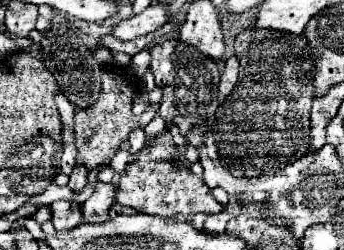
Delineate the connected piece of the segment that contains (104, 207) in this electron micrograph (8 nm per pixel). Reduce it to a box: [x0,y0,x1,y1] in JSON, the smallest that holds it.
[81,183,115,223]

